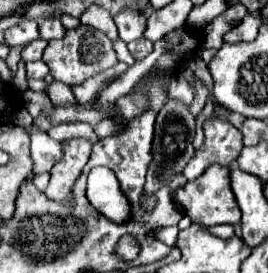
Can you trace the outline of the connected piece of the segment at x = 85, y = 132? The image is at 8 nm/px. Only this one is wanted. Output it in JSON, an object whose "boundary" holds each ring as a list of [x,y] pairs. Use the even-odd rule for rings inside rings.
{"boundary":[[[60,122],[54,124],[46,130],[48,136],[52,136],[54,140],[62,142],[68,138],[88,138],[90,142],[96,142],[96,134],[92,132],[92,126],[88,122]]]}

